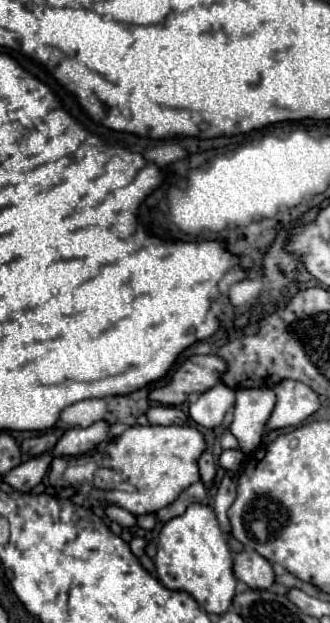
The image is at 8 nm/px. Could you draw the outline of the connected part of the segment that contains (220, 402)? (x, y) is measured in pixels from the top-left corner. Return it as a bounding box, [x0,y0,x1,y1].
[190,384,234,428]

